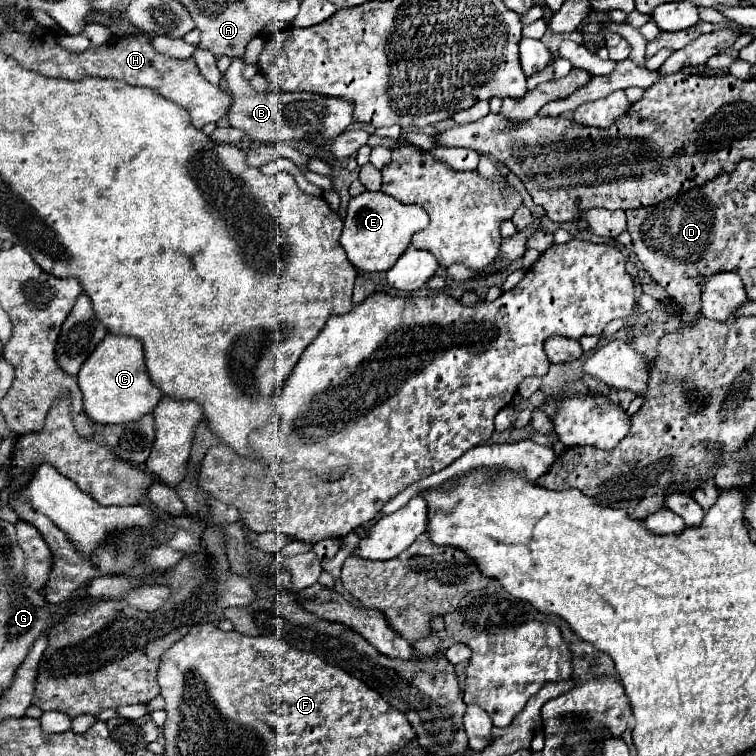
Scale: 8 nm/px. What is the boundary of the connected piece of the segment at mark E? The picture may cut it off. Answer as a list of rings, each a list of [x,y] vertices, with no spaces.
[[[364,191],[358,197],[352,197],[348,203],[344,229],[340,245],[346,249],[348,261],[360,271],[388,271],[404,249],[410,245],[410,239],[416,231],[428,225],[428,213],[418,205],[406,205],[382,191]]]

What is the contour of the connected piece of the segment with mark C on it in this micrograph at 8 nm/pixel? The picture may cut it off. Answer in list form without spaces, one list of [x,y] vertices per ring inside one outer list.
[[[108,333],[78,373],[78,385],[84,395],[84,411],[94,423],[128,423],[154,411],[162,391],[148,379],[144,367],[142,343],[134,337]]]

